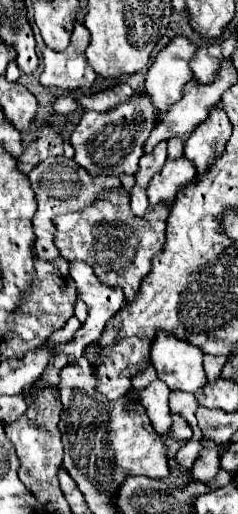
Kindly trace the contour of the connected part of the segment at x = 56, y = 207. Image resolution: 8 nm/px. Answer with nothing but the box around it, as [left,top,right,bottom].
[28,156,120,260]

